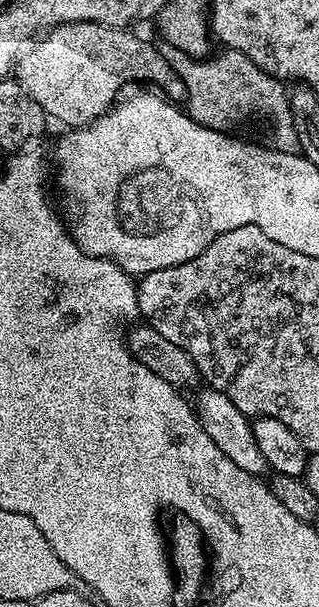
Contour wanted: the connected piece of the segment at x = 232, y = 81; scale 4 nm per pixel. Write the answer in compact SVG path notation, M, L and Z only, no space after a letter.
M163 43L159 47L162 57L176 70L180 82L184 82L186 98L185 111L196 123L205 128L226 130L230 120L250 120L253 116L263 116L270 120L270 132L274 135L273 147L279 152L298 152L298 135L294 129L294 119L290 113L288 88L281 80L269 76L256 62L252 62L235 48L226 48L222 53L209 58L195 58L176 50L176 46Z

